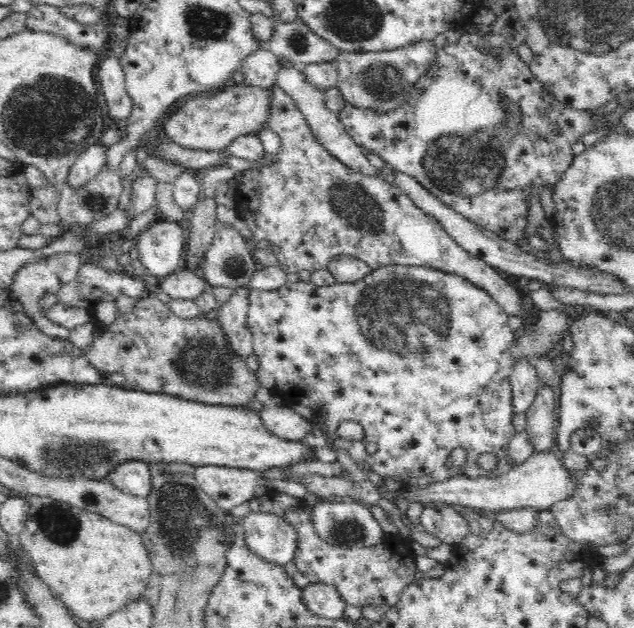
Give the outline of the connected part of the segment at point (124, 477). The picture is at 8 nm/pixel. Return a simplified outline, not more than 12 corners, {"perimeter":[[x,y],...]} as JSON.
{"perimeter":[[121,463],[107,477],[125,494],[152,493],[148,463]]}

